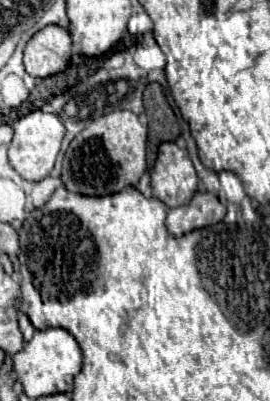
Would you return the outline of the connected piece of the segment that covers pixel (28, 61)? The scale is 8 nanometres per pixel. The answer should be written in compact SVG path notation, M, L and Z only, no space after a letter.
M59 25L37 31L23 53L25 71L31 77L49 77L63 71L71 59L71 35Z

